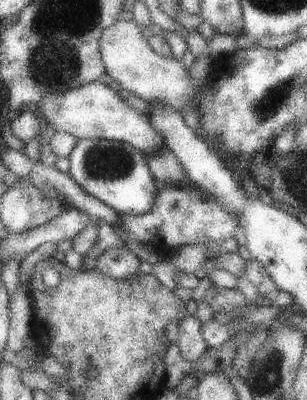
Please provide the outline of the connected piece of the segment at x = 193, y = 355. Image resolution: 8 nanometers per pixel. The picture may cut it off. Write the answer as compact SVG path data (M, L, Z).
M188 314L180 323L176 346L180 350L181 357L191 366L206 352L208 347L202 335L202 325L195 316Z

